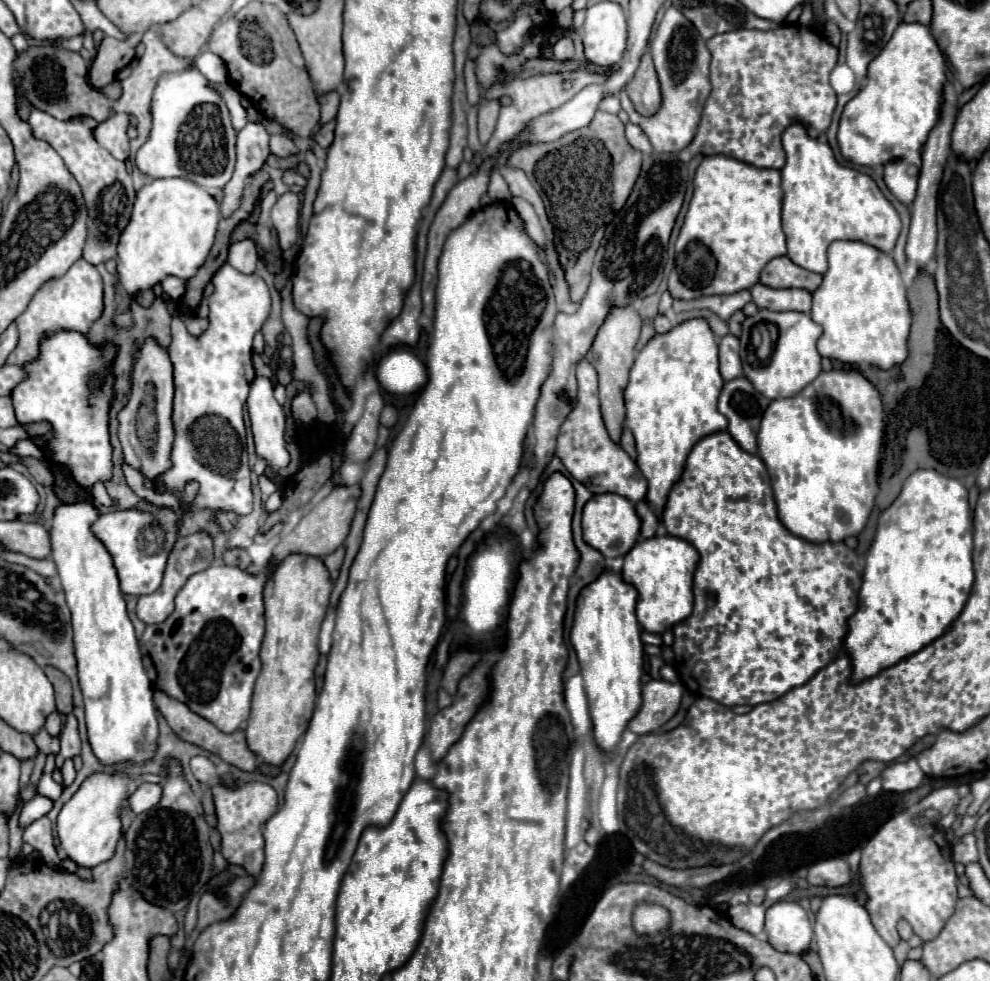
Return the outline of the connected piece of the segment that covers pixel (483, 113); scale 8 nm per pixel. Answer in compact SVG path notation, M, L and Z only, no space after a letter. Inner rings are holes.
M492 100L492 102L486 102L478 112L478 134L480 134L482 144L486 144L494 134L498 110L500 110L500 102Z

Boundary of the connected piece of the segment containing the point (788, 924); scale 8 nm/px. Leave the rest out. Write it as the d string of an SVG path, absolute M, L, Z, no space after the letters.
M780 900L766 910L768 942L778 952L804 954L812 942L812 924L806 910L798 902Z

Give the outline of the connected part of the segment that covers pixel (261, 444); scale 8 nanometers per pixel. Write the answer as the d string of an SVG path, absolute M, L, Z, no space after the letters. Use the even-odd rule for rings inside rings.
M258 376L252 382L250 396L248 396L248 414L256 444L256 454L266 460L268 466L284 468L290 462L290 454L286 450L284 440L284 410L274 400L272 382L264 376Z

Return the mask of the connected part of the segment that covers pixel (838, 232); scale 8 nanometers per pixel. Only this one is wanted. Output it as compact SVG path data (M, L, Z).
M790 124L782 134L786 164L782 168L782 226L788 258L794 264L824 274L826 250L834 240L862 240L892 252L900 234L900 216L868 174L838 164L826 140L812 138L802 124Z

